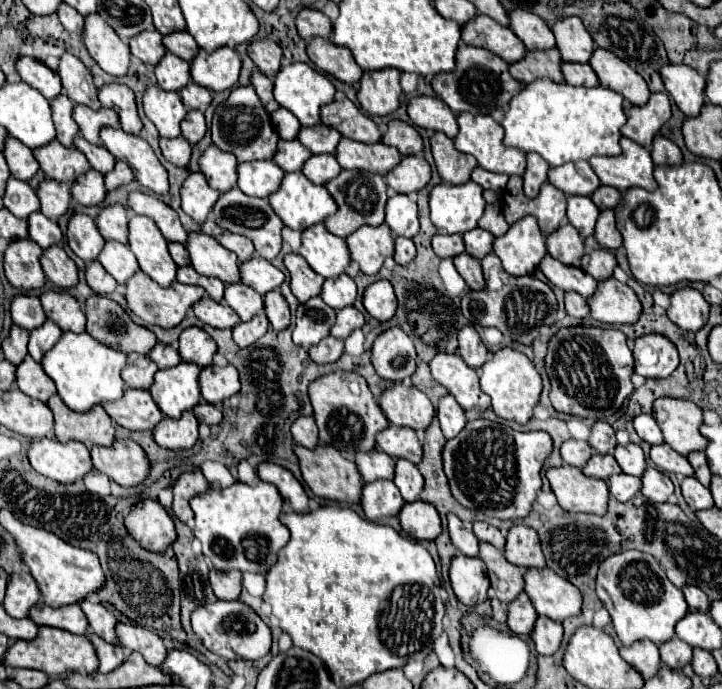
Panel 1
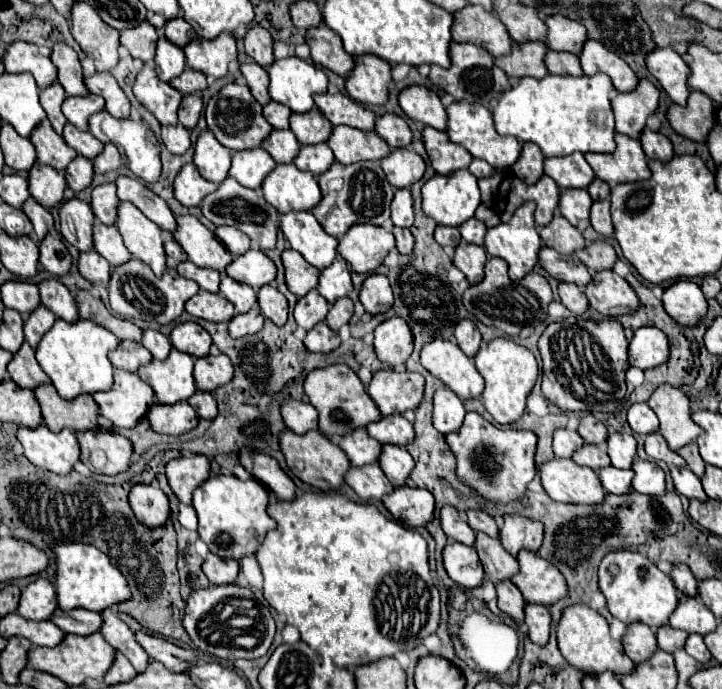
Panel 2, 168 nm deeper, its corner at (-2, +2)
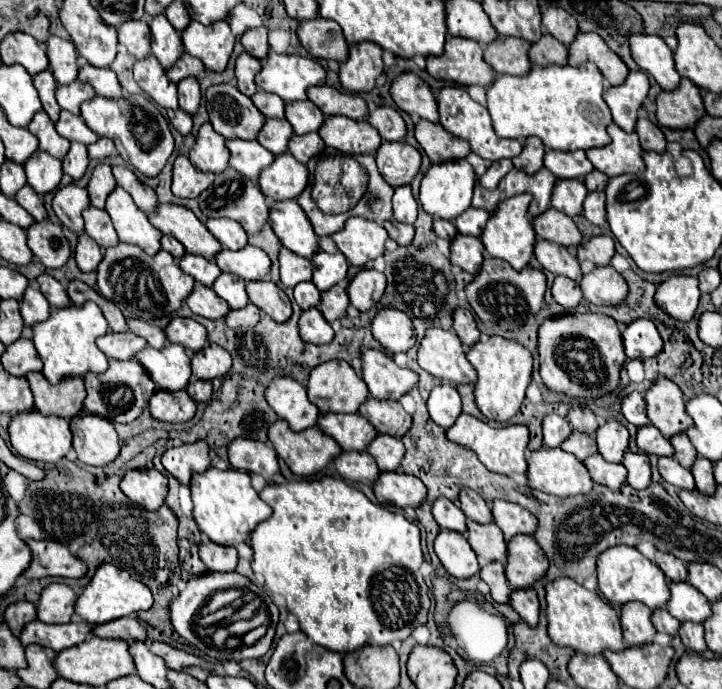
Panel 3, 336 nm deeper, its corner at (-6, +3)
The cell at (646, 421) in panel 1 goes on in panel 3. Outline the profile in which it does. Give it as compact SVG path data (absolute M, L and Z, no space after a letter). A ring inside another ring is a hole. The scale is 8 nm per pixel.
M634 391L628 397L624 397L622 407L620 407L622 415L636 427L644 427L648 425L648 417L646 417L646 405L644 405L644 397L642 393Z

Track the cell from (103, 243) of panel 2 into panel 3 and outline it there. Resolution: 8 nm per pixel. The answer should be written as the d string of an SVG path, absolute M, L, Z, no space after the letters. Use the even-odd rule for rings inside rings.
M86 207L86 211L82 211L84 217L84 231L102 247L112 247L118 245L118 235L116 229L112 227L112 221L108 219L108 213L104 209L96 209L96 207Z

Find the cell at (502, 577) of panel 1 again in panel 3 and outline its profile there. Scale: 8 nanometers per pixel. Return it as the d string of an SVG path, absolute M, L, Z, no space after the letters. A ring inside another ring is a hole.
M468 521L466 539L470 541L474 553L480 561L506 561L506 541L502 537L502 531L496 523L476 523Z

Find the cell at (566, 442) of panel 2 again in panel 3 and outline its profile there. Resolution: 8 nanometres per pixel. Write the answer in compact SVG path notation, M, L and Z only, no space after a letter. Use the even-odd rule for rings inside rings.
M548 413L544 415L542 421L542 437L544 437L544 445L546 447L560 447L560 443L572 433L572 427L568 423L568 419L556 415L556 413Z

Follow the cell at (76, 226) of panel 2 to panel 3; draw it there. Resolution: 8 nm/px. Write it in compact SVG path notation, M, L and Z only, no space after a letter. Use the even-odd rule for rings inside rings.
M76 183L60 187L52 199L52 209L60 219L60 223L78 235L84 231L82 211L88 205L90 205L88 191L84 187L78 187Z

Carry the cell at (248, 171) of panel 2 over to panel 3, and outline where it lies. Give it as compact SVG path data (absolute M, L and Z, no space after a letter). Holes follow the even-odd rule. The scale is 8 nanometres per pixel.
M232 139L226 141L226 147L230 151L230 167L234 167L252 181L256 181L260 171L274 161L274 155L268 149L264 149L258 141Z

